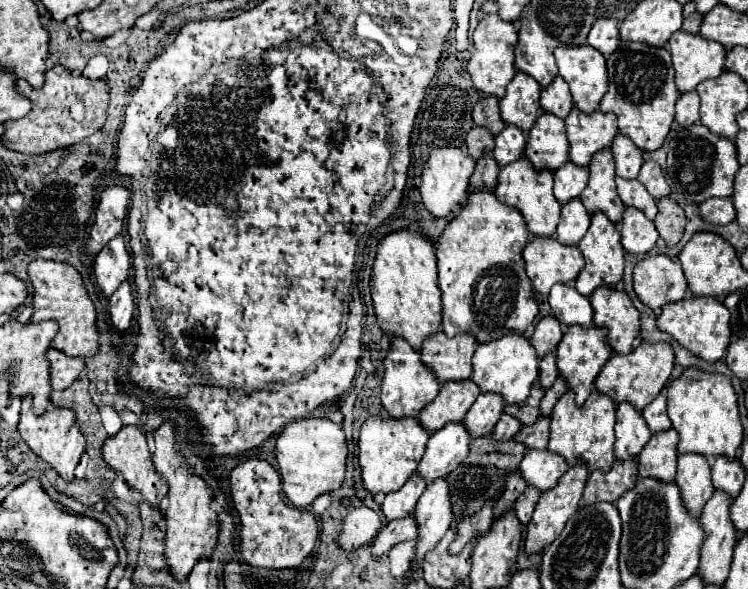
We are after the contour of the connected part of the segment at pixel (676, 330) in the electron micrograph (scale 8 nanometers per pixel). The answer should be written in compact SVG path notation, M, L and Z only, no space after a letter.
M691 296L691 298L683 298L677 302L665 304L665 308L661 308L661 314L657 318L657 326L661 330L669 332L679 344L683 344L693 354L697 354L709 362L715 362L725 356L725 350L731 340L729 318L731 318L729 310L725 308L725 304L721 300Z

